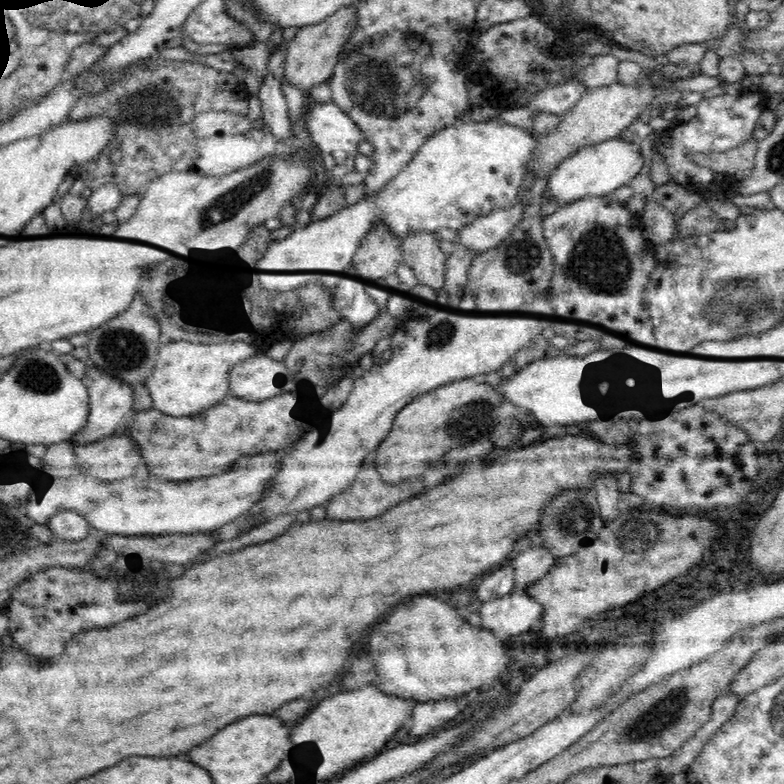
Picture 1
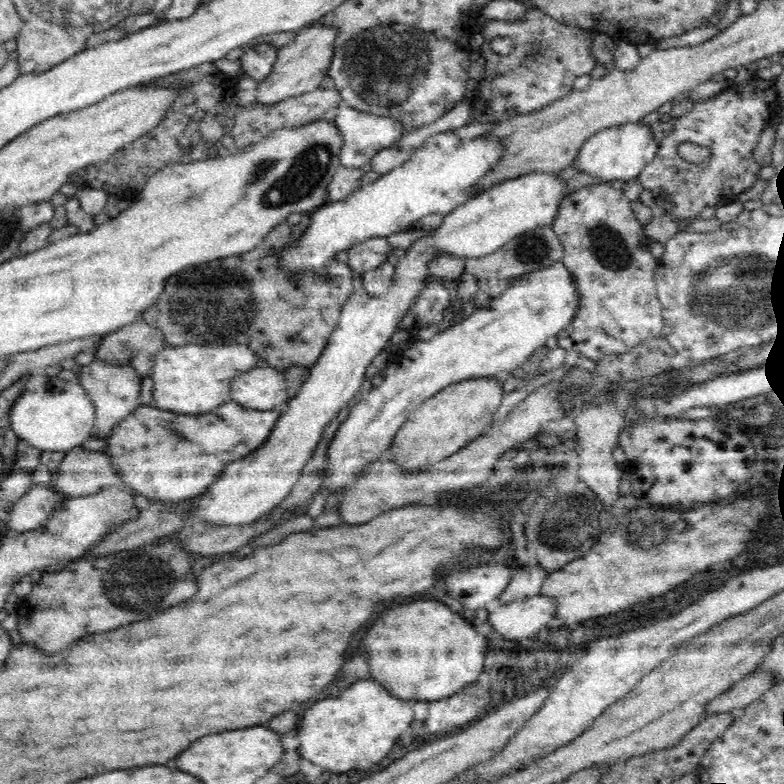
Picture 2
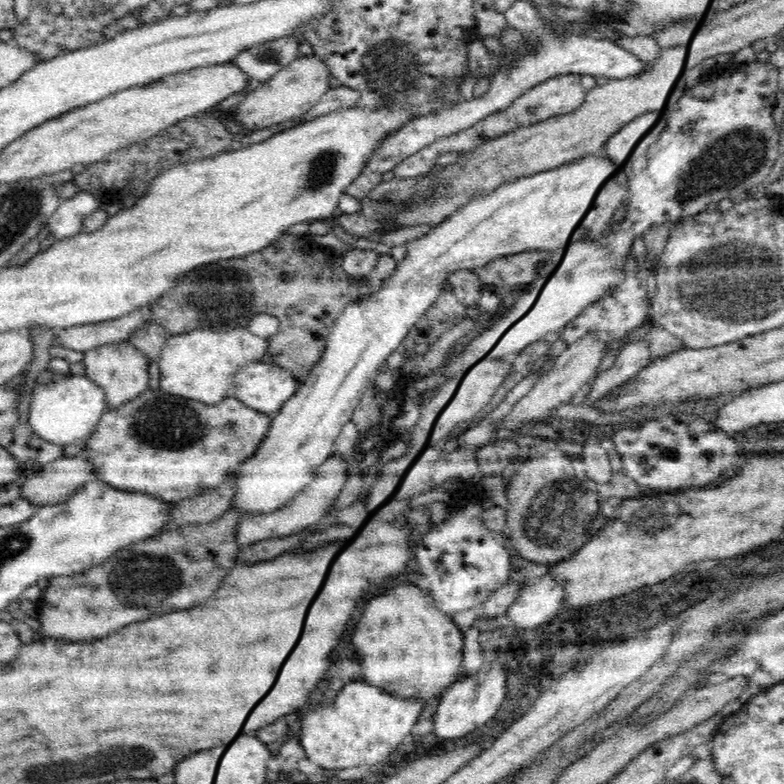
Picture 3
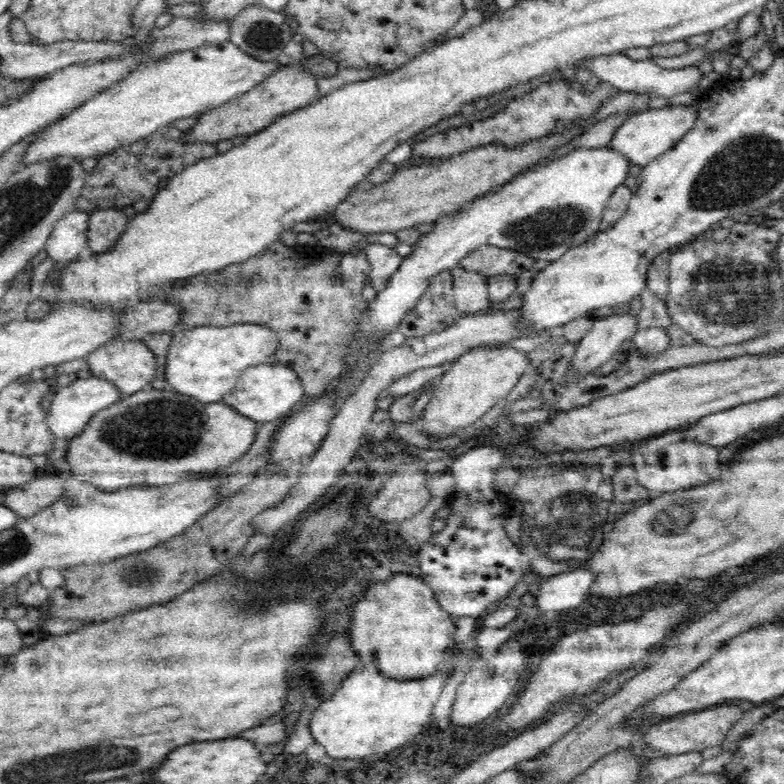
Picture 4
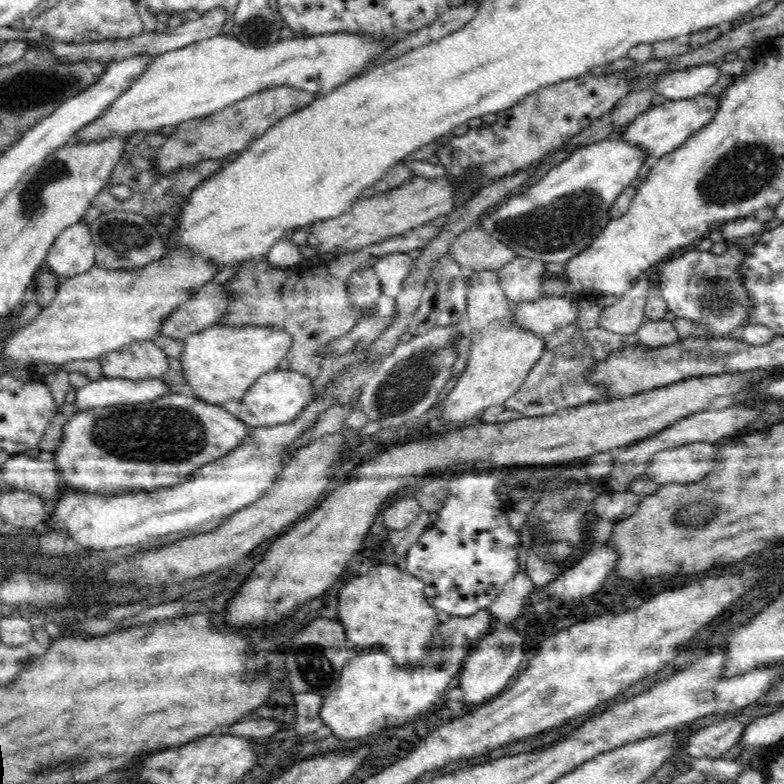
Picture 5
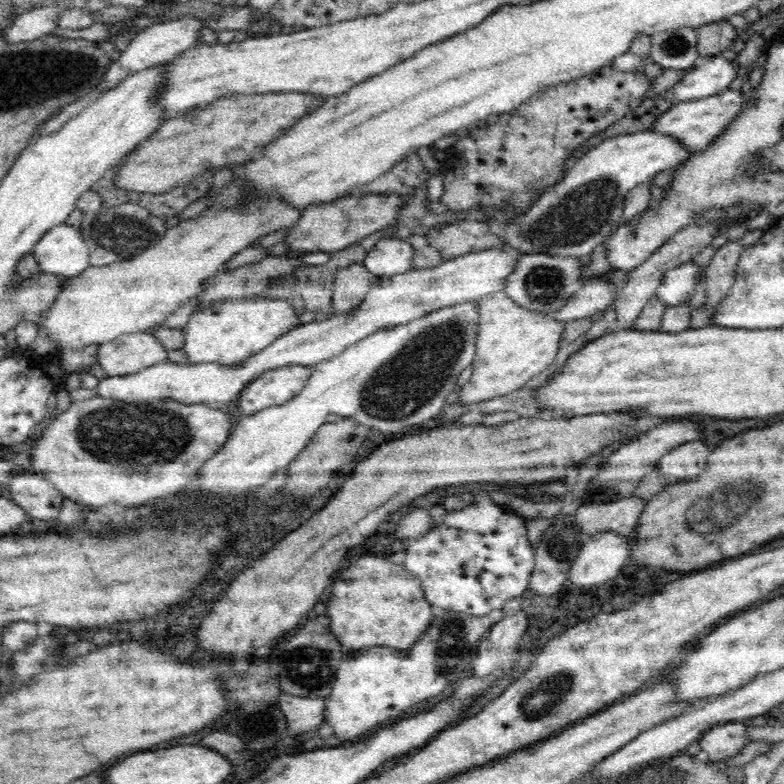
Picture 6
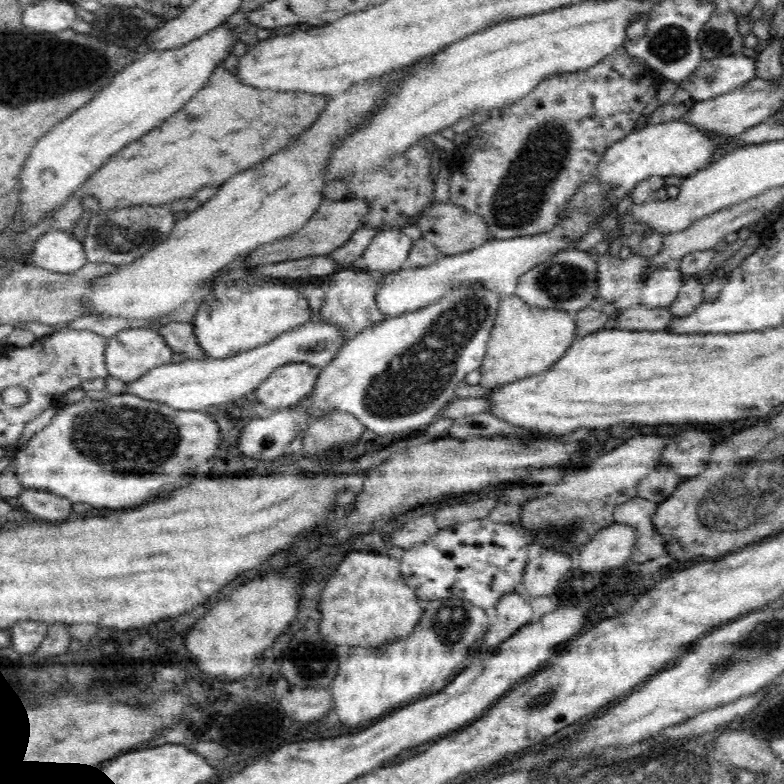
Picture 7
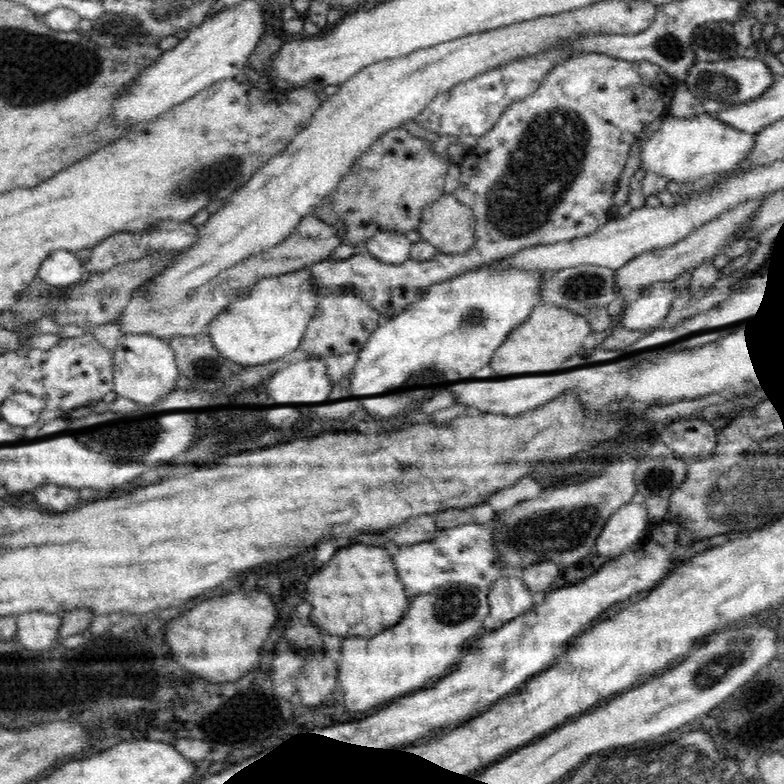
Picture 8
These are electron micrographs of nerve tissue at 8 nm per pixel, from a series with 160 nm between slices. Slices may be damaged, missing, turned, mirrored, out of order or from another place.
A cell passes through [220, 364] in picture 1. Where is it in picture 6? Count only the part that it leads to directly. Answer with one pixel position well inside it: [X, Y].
[230, 332]

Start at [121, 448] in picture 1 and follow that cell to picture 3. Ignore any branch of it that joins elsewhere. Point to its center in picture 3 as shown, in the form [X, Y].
[58, 480]

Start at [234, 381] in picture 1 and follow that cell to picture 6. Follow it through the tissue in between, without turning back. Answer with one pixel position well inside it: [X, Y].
[281, 385]

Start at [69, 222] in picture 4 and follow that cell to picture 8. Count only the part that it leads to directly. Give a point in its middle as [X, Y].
[62, 269]

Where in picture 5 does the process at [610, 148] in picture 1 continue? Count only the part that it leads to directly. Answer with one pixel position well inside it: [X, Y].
[663, 129]

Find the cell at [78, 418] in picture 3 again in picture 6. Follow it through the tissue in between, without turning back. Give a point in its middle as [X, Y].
[414, 294]

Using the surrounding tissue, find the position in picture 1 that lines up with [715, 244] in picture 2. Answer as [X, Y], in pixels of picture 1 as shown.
[714, 252]

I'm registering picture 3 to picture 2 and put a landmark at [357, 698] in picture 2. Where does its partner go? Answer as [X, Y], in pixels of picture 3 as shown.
[352, 705]

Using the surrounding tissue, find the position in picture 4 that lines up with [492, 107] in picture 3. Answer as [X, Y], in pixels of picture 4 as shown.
[486, 101]

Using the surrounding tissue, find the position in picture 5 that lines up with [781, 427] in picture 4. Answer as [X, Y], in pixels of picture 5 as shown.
[782, 424]

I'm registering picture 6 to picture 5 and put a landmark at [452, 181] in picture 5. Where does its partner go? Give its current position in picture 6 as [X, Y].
[452, 180]

